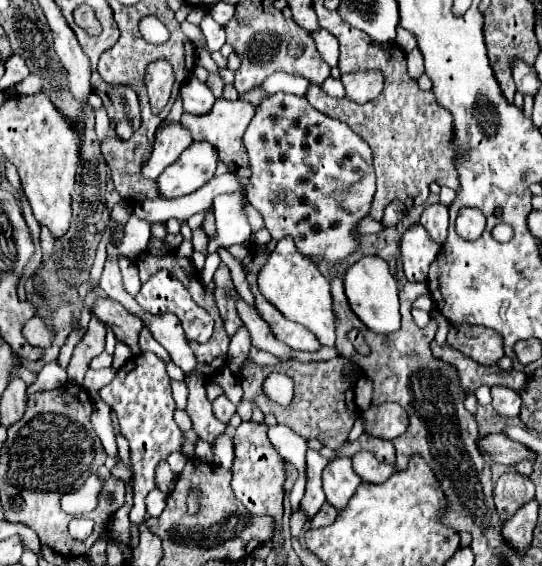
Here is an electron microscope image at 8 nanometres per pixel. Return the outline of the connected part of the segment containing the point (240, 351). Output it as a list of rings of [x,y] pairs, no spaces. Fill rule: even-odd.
[[[240,327],[240,331],[230,341],[228,363],[242,365],[248,359],[248,353],[250,353],[250,333],[246,327]]]

